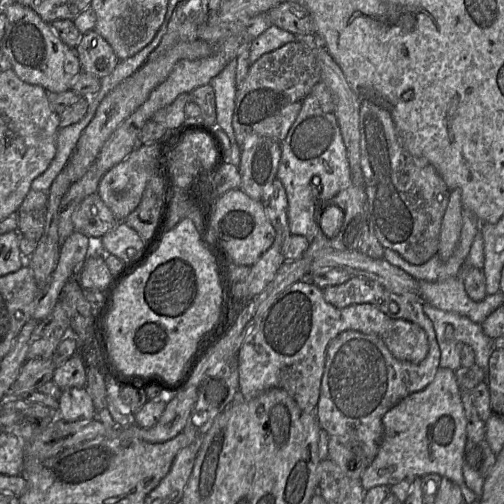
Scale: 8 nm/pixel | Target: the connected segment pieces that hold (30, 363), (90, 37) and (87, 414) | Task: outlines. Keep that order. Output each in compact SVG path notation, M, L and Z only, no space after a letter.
M52 359L26 360L7 397L19 397L22 394L37 391L41 385L52 380L54 370Z
M95 29L82 34L74 50L82 71L100 80L111 74L120 61L111 45Z
M85 387L63 389L58 399L57 417L67 422L90 421L96 408Z

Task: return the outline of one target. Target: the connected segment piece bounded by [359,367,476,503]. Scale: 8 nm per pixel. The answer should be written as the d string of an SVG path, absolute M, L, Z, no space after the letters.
M439 367L428 386L407 396L386 412L382 425L384 432L378 453L359 480L365 490L388 486L391 493L404 503L416 478L438 474L456 483L467 503L476 500L476 495L465 485L463 478L466 418L455 371Z

